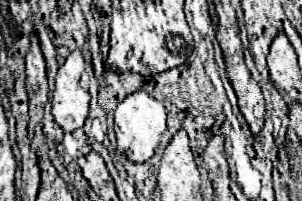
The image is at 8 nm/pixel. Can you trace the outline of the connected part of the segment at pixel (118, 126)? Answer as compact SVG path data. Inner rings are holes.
M139 90L131 96L127 96L113 114L113 130L117 136L117 150L131 162L147 162L153 154L155 148L159 146L161 134L165 132L165 106L151 98L145 90Z

